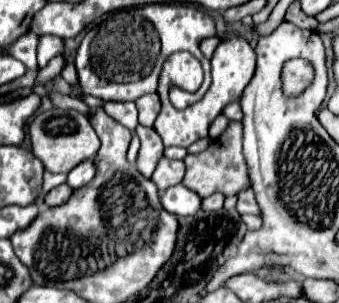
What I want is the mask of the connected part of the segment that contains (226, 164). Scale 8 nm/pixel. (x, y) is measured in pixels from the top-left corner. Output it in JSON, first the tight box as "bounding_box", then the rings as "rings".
{"bounding_box":[182,121,252,197],"rings":[[[230,121],[228,129],[206,151],[198,155],[186,155],[184,163],[186,163],[186,177],[182,183],[188,189],[196,191],[200,197],[210,197],[216,191],[224,195],[236,195],[252,187],[248,181],[248,169],[246,169],[248,165],[242,155],[242,123],[240,121]]]}

